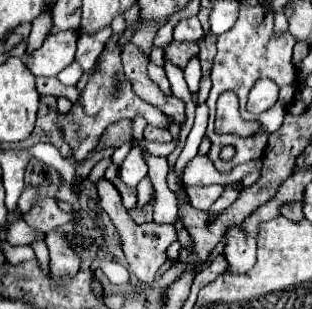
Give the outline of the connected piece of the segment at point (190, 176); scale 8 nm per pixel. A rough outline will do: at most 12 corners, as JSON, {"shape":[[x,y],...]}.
{"shape":[[195,155],[183,173],[183,185],[207,187],[240,181],[260,171],[263,158],[219,173],[207,155]]}

